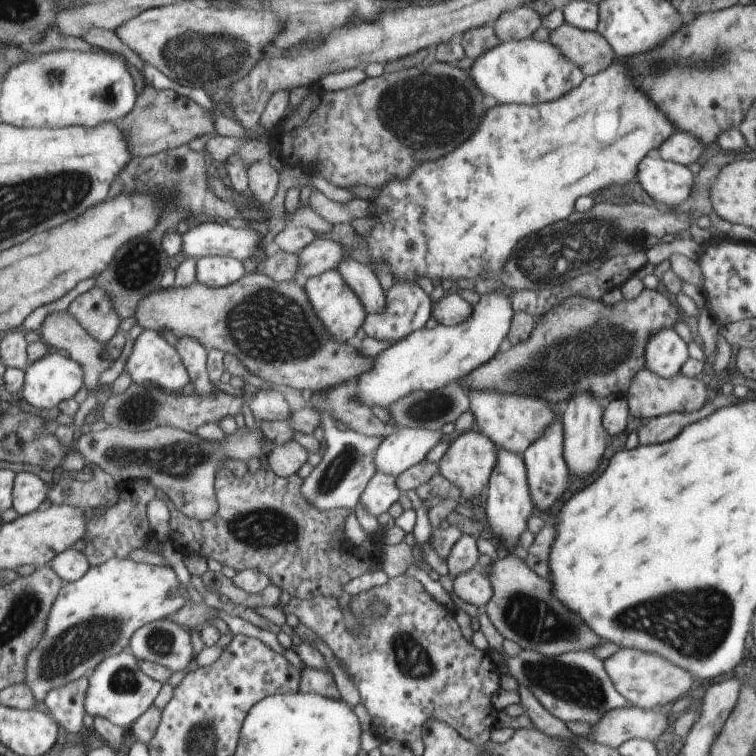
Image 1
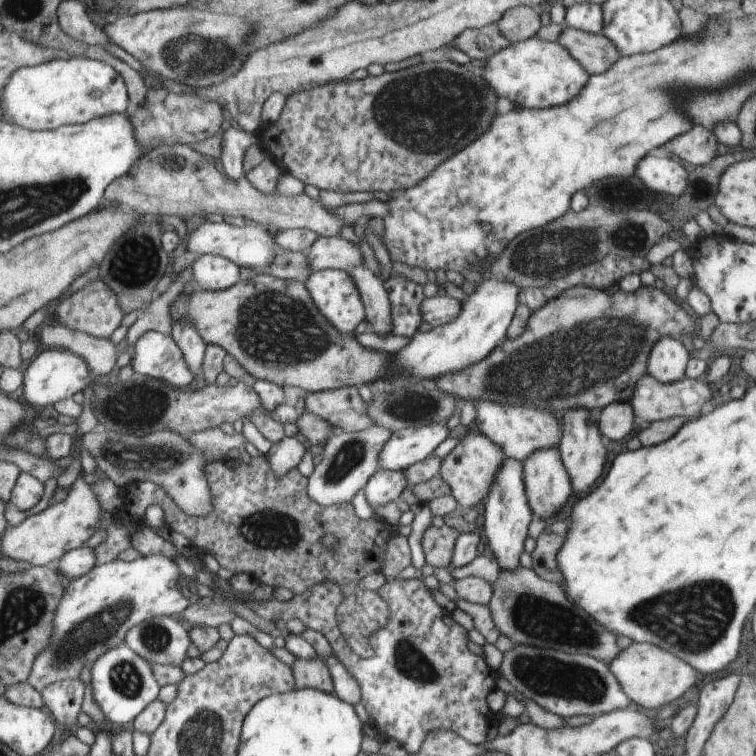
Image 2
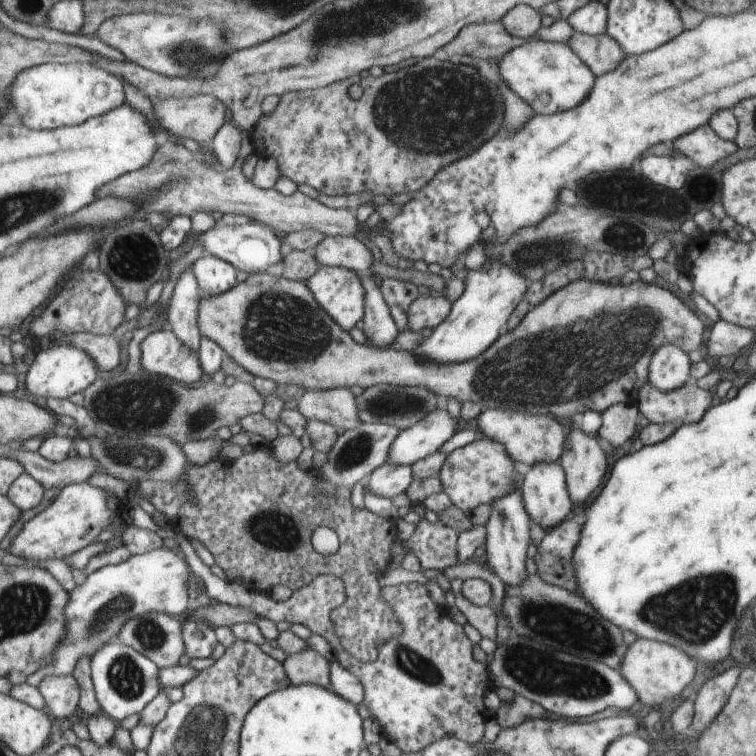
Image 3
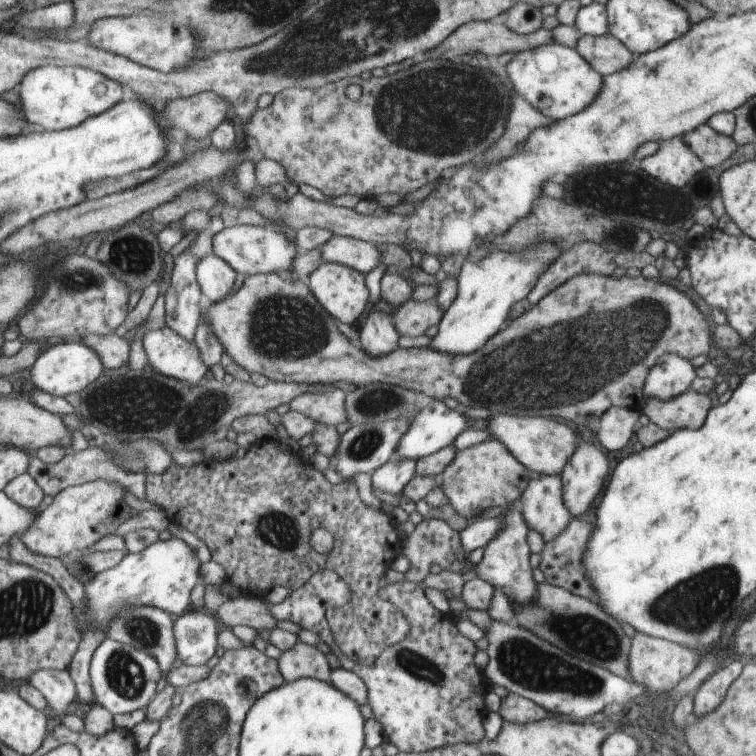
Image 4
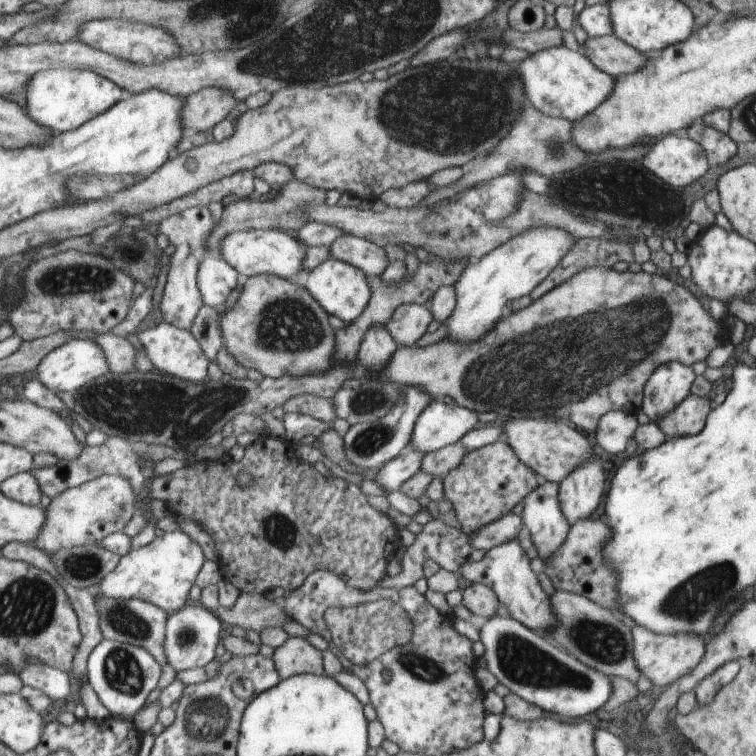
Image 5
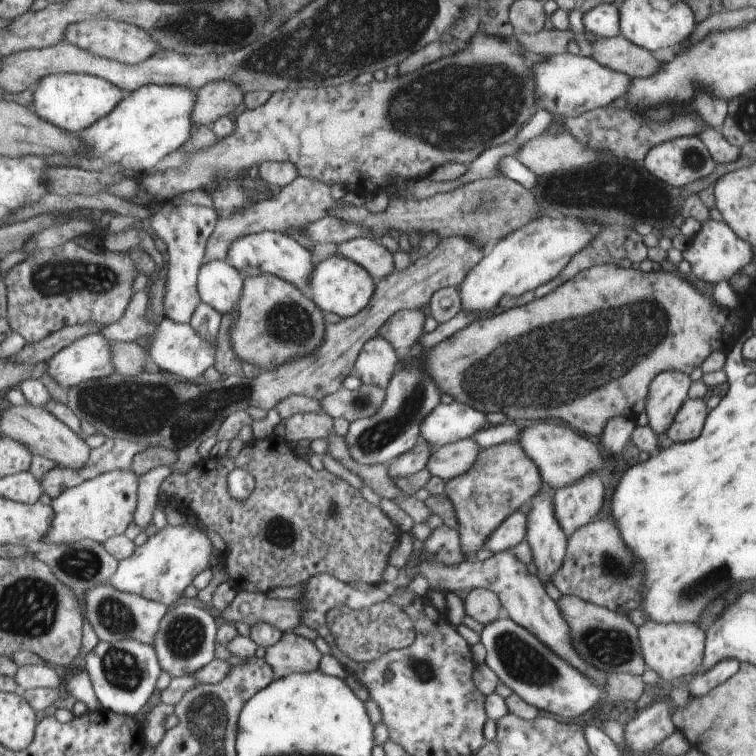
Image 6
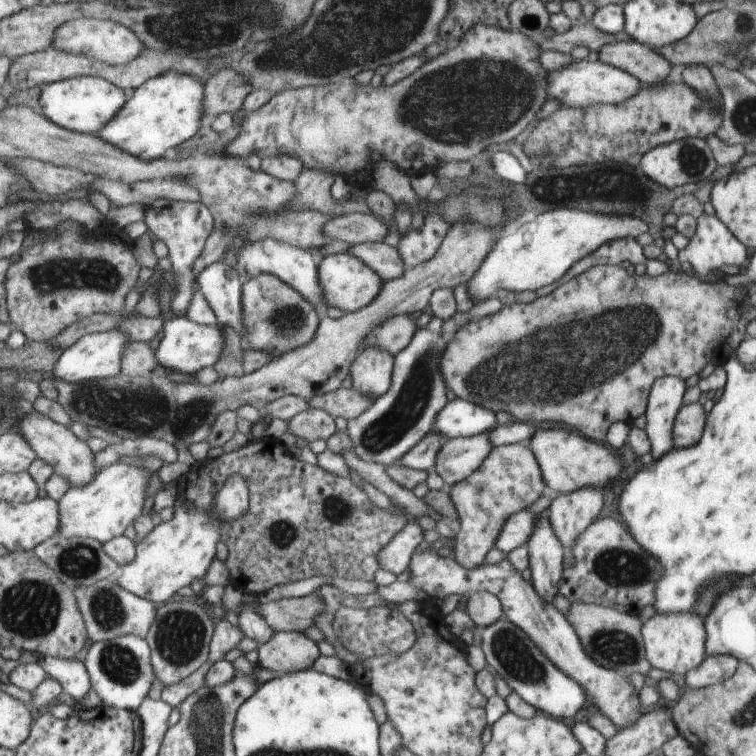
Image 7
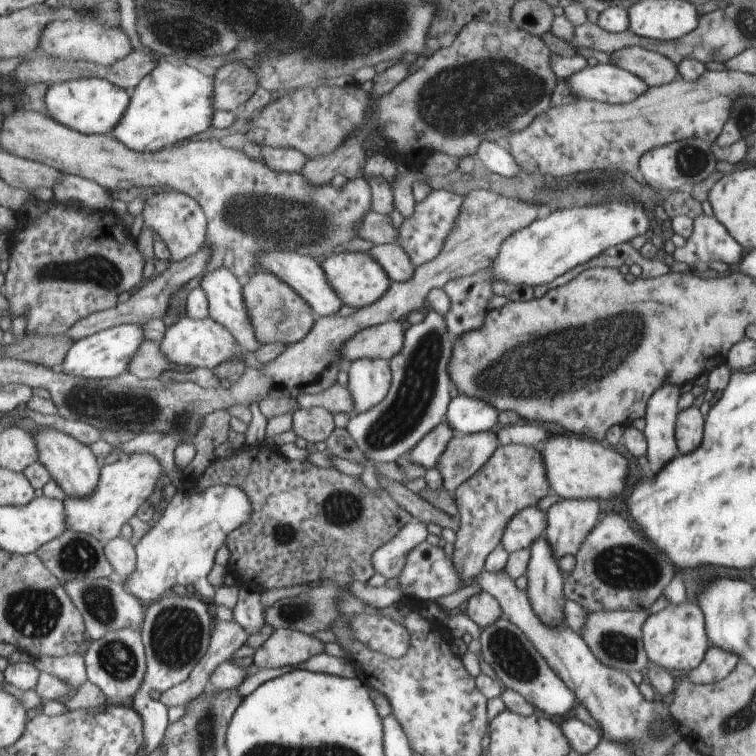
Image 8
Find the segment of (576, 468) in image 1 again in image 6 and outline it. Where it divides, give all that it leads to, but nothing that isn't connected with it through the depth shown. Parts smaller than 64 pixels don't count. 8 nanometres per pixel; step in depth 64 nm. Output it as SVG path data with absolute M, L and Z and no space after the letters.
M597 471L585 474L577 478L573 484L555 489L555 515L558 516L559 526L563 528L567 540L579 526L585 526L594 520L595 514L601 510L603 486L597 474Z

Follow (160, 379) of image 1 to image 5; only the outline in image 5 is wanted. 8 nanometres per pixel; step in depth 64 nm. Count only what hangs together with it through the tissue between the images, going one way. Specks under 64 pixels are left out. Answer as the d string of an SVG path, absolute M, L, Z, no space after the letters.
M162 321L155 328L147 328L137 334L138 343L151 362L153 369L159 374L165 374L189 383L197 383L205 376L205 368L209 360L203 356L202 348L193 336L192 330L181 330Z

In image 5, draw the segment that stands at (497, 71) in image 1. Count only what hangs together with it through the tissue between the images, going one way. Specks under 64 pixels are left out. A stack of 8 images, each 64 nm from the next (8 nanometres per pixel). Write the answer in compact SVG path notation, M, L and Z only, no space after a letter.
M565 46L530 53L528 58L516 62L515 72L523 86L523 96L533 109L552 118L579 120L599 106L613 90L615 78L598 70L580 52L571 52Z

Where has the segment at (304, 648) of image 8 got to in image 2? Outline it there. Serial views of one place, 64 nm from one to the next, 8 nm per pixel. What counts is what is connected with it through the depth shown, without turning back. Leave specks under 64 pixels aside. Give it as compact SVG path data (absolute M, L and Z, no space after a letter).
M322 658L295 659L291 670L294 675L295 688L310 688L333 693L333 680L330 678L329 670Z

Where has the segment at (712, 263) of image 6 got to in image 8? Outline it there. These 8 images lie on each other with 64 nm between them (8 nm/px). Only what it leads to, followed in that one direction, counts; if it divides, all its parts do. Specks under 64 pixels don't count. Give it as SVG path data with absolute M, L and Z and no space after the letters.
M701 214L699 217L693 219L693 232L687 238L685 245L682 248L675 248L672 257L676 262L683 262L689 265L695 262L710 261L723 262L725 264L735 264L741 258L741 246L735 242L733 236L727 232L726 228L722 226L713 216L705 216Z

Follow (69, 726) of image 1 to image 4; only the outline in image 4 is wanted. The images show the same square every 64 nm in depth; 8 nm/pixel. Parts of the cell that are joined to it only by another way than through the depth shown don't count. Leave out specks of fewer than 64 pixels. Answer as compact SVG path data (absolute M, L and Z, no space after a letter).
M39 669L27 680L46 696L49 706L64 716L77 698L77 687L71 674L65 670Z

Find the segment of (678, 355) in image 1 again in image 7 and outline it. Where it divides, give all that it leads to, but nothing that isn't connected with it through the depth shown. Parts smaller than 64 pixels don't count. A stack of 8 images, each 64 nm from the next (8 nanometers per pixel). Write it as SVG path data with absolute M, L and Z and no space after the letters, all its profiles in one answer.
M677 376L657 378L651 386L644 430L651 444L649 453L653 460L661 458L674 448L674 419L682 409L686 388L685 380Z

